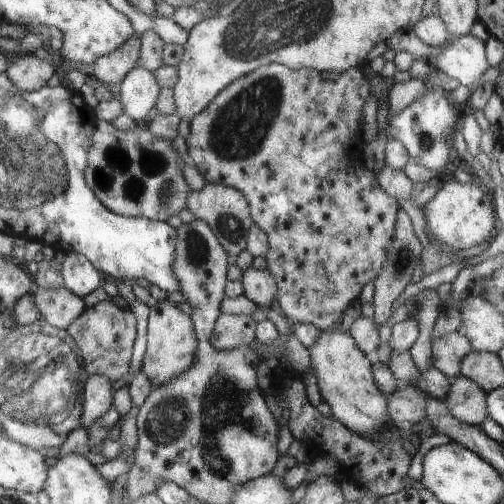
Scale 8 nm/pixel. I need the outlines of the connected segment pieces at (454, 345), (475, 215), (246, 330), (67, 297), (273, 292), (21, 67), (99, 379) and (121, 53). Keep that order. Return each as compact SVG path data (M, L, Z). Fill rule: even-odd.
M461 331L448 333L439 340L432 341L432 365L450 380L461 376L460 362L472 351L466 335Z
M448 175L443 177L442 186L422 207L426 226L436 238L437 244L454 250L472 248L474 244L488 242L494 230L494 214L492 200L488 192L484 194L480 184L458 184L458 181Z
M222 313L214 331L214 346L220 351L234 351L256 338L257 323L251 316Z
M36 285L34 291L36 291L36 300L38 300L42 314L54 327L59 329L69 331L70 326L88 308L86 300L78 294L74 294L74 291L68 287L46 290L46 288L40 288Z
M249 267L243 272L241 282L244 295L260 308L270 308L275 305L278 296L277 286L268 270Z
M28 54L7 70L10 80L23 91L39 91L48 86L48 81L56 74L49 58Z
M95 373L90 378L91 381L86 387L86 402L84 402L84 424L87 428L96 418L102 418L114 406L116 393L112 387L113 381L108 376Z
M137 34L114 54L102 56L95 64L93 80L108 87L113 84L121 86L130 72L142 62L142 47L143 38Z

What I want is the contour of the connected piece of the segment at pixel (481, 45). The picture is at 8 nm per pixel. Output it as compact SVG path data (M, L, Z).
M472 34L458 35L454 42L438 48L430 62L436 70L456 78L470 91L476 90L491 71L485 42Z

